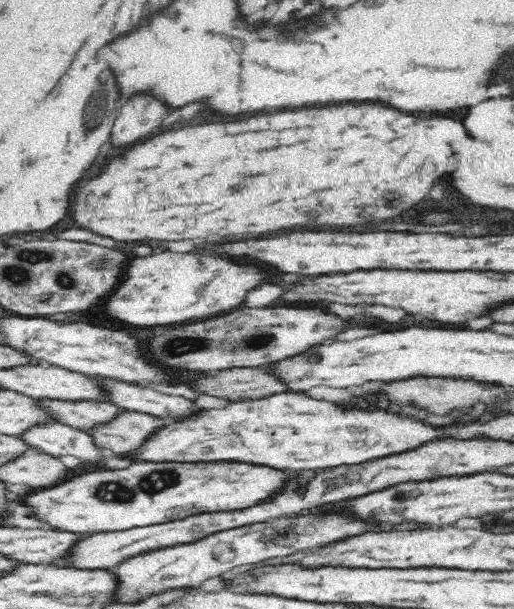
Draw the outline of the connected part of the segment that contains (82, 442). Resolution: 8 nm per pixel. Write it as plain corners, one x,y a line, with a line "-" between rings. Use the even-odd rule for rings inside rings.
46,420
31,424
16,437
28,449
52,456
71,454
92,464
100,458
99,452
95,451
95,446
84,430
66,426
58,421

